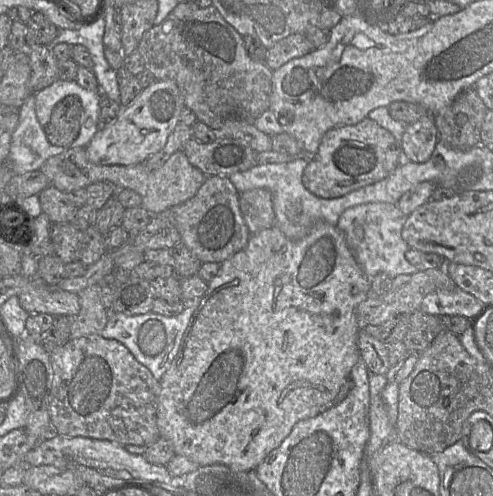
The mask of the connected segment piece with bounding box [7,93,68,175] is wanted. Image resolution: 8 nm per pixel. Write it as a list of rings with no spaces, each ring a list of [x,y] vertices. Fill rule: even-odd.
[[[30,94],[19,108],[19,122],[13,132],[7,165],[13,175],[39,170],[46,160],[65,149],[52,145],[35,111],[35,95]]]

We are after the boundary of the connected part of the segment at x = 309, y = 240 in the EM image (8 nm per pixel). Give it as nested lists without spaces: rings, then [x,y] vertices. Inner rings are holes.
[[[318,221],[305,237],[296,241],[287,238],[275,226],[252,234],[242,250],[220,264],[218,273],[208,282],[207,290],[202,297],[185,300],[186,307],[193,306],[196,309],[185,330],[177,356],[160,379],[157,407],[160,438],[168,440],[173,445],[176,455],[185,456],[199,467],[225,464],[234,470],[255,470],[272,450],[280,446],[297,422],[315,417],[332,406],[331,402],[335,400],[341,386],[350,376],[352,367],[360,359],[360,326],[355,310],[368,297],[370,288],[371,279],[357,263],[343,232],[336,225]]]

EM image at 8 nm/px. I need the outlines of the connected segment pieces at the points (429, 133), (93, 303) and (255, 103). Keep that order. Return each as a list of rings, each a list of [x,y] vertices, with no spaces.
[[[432,115],[407,125],[400,144],[403,160],[428,161],[438,142],[438,130]]]
[[[100,283],[87,287],[78,293],[80,311],[72,325],[70,339],[100,334],[105,328],[108,316],[101,302]]]
[[[195,2],[178,3],[162,23],[144,33],[137,50],[143,57],[145,70],[151,72],[157,81],[174,81],[184,97],[185,106],[196,114],[198,121],[214,131],[229,117],[253,121],[269,109],[273,70],[265,62],[254,61],[249,56],[243,36],[213,5],[201,8]]]

